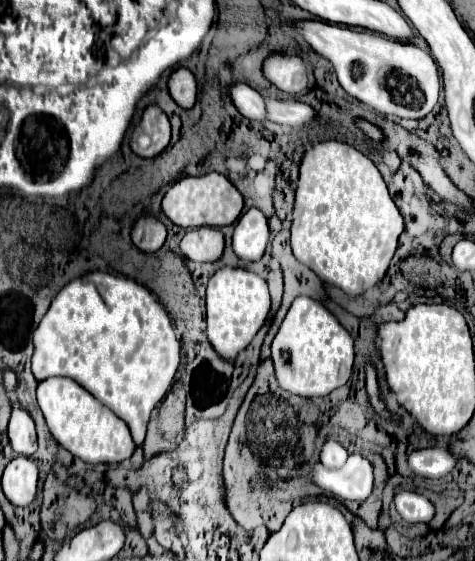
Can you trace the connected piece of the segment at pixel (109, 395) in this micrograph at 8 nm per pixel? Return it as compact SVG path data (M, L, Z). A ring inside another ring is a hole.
M102 271L70 281L34 331L34 377L72 377L126 421L136 445L144 441L152 409L170 391L180 359L174 325L156 297L134 279Z

